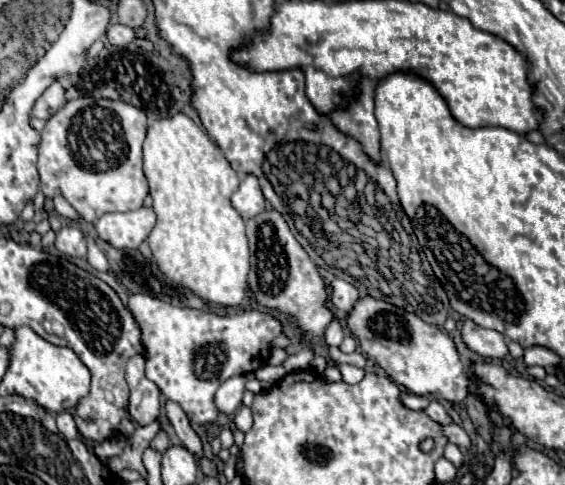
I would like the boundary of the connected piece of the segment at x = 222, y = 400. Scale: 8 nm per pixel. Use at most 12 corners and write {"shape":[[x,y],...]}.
{"shape":[[245,377],[227,379],[215,393],[215,405],[233,413],[241,405]]}

